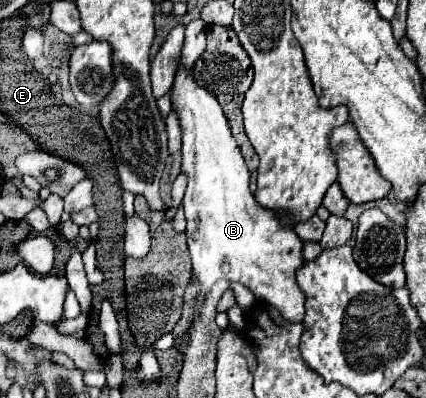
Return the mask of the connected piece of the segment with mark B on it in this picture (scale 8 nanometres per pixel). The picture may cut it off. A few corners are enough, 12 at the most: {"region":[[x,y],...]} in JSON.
{"region":[[177,63],[183,209],[205,295],[245,285],[301,323],[303,241],[257,205],[221,105]]}

